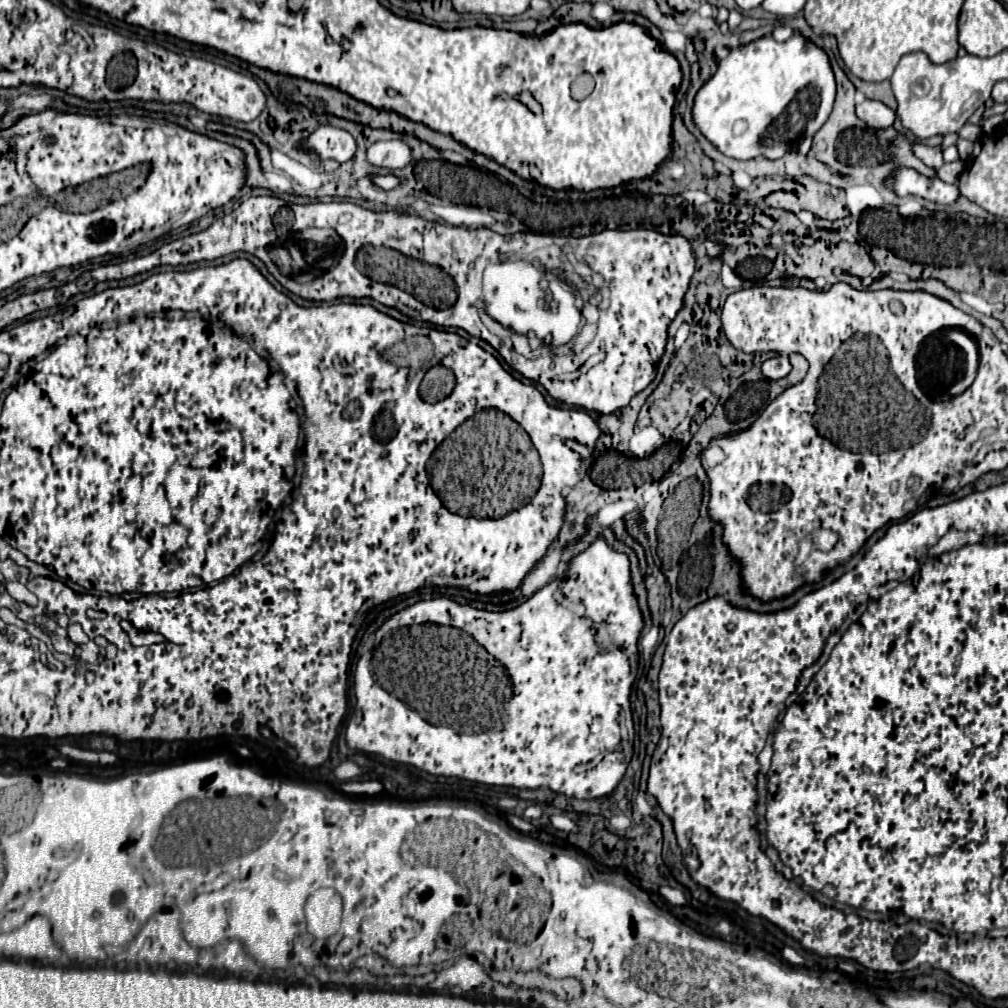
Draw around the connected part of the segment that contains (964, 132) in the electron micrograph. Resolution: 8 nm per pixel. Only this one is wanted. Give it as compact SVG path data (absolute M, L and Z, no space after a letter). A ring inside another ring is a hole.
M965 124L965 126L958 132L959 137L975 142L978 140L982 129L979 125Z

